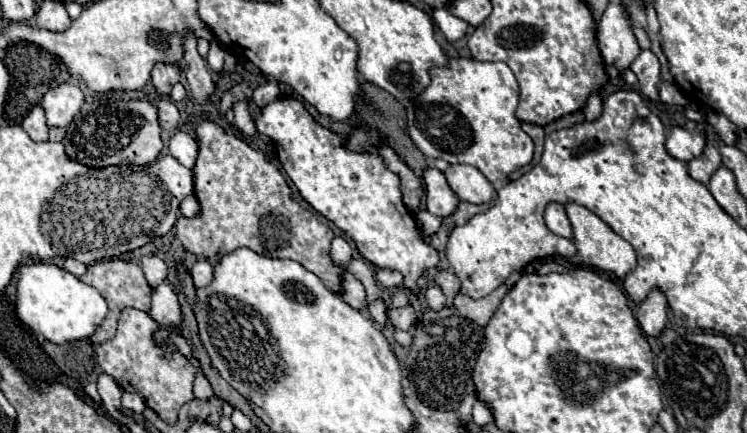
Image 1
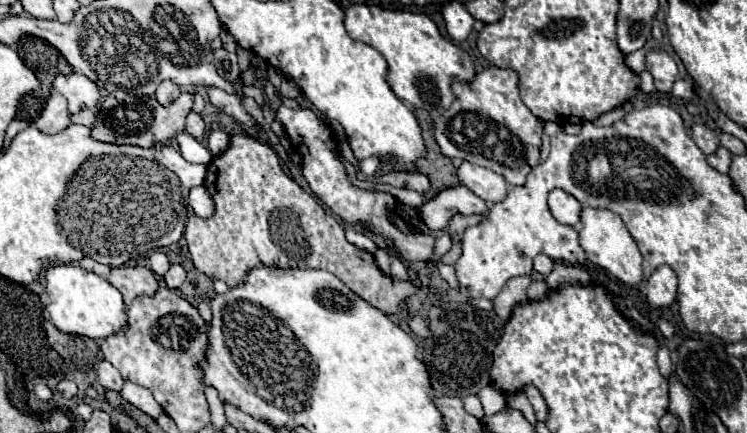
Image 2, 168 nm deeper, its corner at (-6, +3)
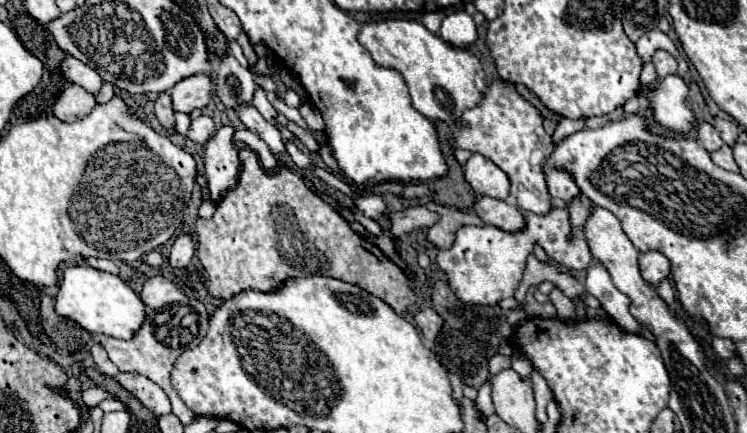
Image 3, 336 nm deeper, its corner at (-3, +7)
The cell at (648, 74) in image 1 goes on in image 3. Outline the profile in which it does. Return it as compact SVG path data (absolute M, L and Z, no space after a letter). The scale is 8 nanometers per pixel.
M658 49L658 51L654 53L652 63L654 63L654 67L656 67L658 77L666 77L666 75L670 75L670 73L676 73L676 67L678 67L676 59L674 59L668 51L662 51L662 49Z

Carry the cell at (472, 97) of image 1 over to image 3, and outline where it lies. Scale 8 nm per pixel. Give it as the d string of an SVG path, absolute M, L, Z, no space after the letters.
M494 81L484 93L482 105L474 109L466 109L462 119L452 123L450 127L454 131L458 149L480 153L488 157L490 161L494 161L502 171L506 171L512 183L512 197L518 209L530 211L536 215L550 213L554 203L546 187L538 153L544 155L542 157L542 163L544 163L550 157L554 143L542 127L540 111L532 103L528 103L522 95L518 95L514 85L508 85L504 81Z

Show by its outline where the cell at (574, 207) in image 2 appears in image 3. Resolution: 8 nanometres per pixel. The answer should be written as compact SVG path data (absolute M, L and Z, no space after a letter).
M550 169L546 173L546 183L550 195L564 203L568 203L572 197L580 193L578 185L574 185L574 179L570 177L570 173L566 173L566 169Z

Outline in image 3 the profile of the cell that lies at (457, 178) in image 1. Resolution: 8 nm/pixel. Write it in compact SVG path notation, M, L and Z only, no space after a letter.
M480 153L468 159L468 163L464 165L464 175L478 195L506 199L510 193L508 175L498 165L494 165L490 159L482 157Z

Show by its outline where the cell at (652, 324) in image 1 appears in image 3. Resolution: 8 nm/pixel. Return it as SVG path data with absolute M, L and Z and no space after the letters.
M646 251L646 253L640 253L640 271L642 271L642 277L652 283L652 285L658 285L662 279L668 277L670 273L670 261L660 253L660 251Z

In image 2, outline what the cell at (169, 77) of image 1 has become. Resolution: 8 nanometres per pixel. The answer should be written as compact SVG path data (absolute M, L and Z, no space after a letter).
M163 81L155 91L155 99L161 105L169 105L171 101L175 101L179 97L179 93L181 93L179 85L173 85L173 81Z

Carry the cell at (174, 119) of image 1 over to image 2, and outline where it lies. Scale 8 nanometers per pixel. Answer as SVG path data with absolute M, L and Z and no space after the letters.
M189 113L187 117L185 117L185 127L187 127L187 133L191 133L193 137L197 137L197 139L201 139L203 135L205 135L205 123L203 123L203 119L201 119L201 115L199 113Z

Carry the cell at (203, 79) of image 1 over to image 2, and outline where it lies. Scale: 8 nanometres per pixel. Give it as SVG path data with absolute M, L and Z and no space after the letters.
M205 87L205 89L207 89L207 95L209 95L209 101L211 101L215 107L219 107L219 109L225 111L227 115L239 119L241 123L253 125L253 123L251 123L251 115L241 107L239 97L229 95L229 93L221 91L221 89L213 89L213 87Z

